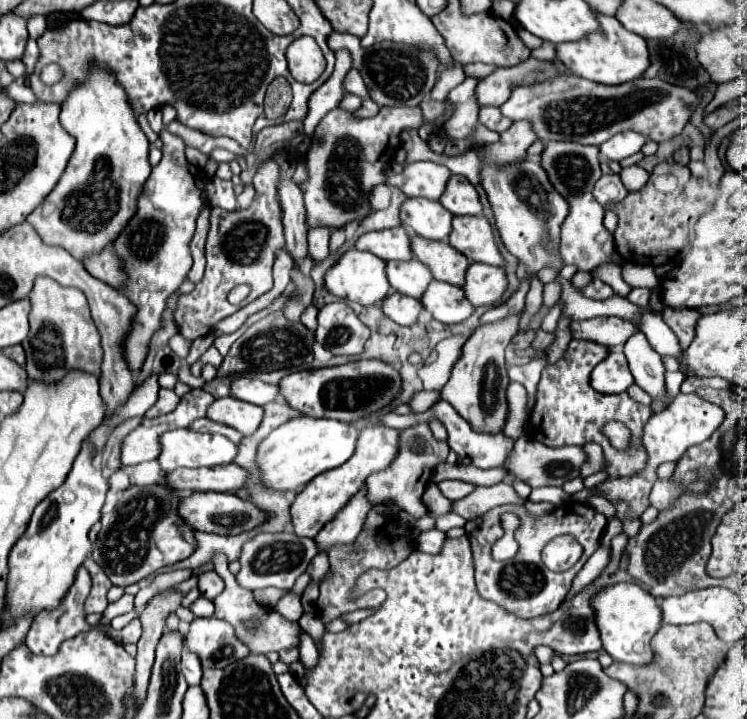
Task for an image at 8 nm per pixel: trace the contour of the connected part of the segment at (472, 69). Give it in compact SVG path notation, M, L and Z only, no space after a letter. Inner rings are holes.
M477 62L475 66L471 66L471 64L465 66L467 74L469 74L469 76L475 76L475 78L483 78L483 76L491 74L495 68L497 68L495 64L481 64L481 62Z

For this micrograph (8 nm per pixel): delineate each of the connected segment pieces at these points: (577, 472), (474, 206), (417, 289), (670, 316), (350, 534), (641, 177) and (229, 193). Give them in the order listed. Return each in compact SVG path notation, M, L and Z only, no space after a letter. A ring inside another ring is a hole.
M521 436L515 442L513 454L509 462L505 464L511 476L519 476L523 482L527 482L531 488L537 486L563 486L567 480L579 478L581 476L581 466L587 462L587 454L583 446L559 446L559 448L549 448L541 442L529 440L527 436Z
M451 176L445 192L439 198L441 206L445 206L451 214L463 216L463 214L481 214L481 202L477 196L477 190L471 182L467 182L463 176Z
M417 258L407 260L391 260L387 262L387 278L395 292L407 294L411 298L421 298L423 290L429 286L431 272Z
M665 308L661 316L667 322L667 326L675 332L681 348L685 350L693 340L695 324L701 318L701 312L699 310L687 310L687 308Z
M363 486L345 506L339 510L339 514L323 526L323 530L315 536L319 550L329 550L335 544L351 544L363 530L365 518L373 504L367 498L367 486Z
M629 166L629 168L623 168L623 170L619 172L619 178L621 178L623 186L625 186L629 192L633 192L633 190L639 190L639 188L645 186L649 174L647 174L643 168L639 168L639 166Z
M211 178L207 182L207 198L209 204L215 208L223 208L223 210L235 210L237 208L237 200L235 200L235 192L233 192L233 184L231 180L219 180L219 178Z

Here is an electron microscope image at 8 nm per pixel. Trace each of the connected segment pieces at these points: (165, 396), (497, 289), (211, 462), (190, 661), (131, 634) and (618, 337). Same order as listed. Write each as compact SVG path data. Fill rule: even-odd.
M161 388L157 402L147 410L145 416L147 418L155 418L155 416L161 416L161 414L169 414L169 412L173 412L177 408L179 400L181 398L173 392L173 388Z
M473 262L467 268L463 292L473 306L497 304L505 292L505 270Z
M177 428L161 434L161 454L157 458L161 470L167 474L179 466L201 468L229 464L237 446L221 434L199 434L187 428Z
M183 650L181 668L183 668L183 676L185 676L189 686L197 686L201 682L203 672L201 672L201 666L199 666L199 658L195 658L195 654L191 654L189 650Z
M133 620L131 624L127 624L123 630L111 630L111 626L103 626L103 632L107 632L113 638L119 638L121 644L135 644L141 636L141 622Z
M601 316L601 318L573 322L571 330L575 330L575 334L573 334L575 338L595 340L605 346L623 346L629 336L639 332L639 326L625 318Z

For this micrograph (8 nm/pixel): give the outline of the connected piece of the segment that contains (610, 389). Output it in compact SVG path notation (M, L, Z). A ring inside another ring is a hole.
M611 348L609 356L591 372L591 386L603 394L621 394L633 384L623 350Z

